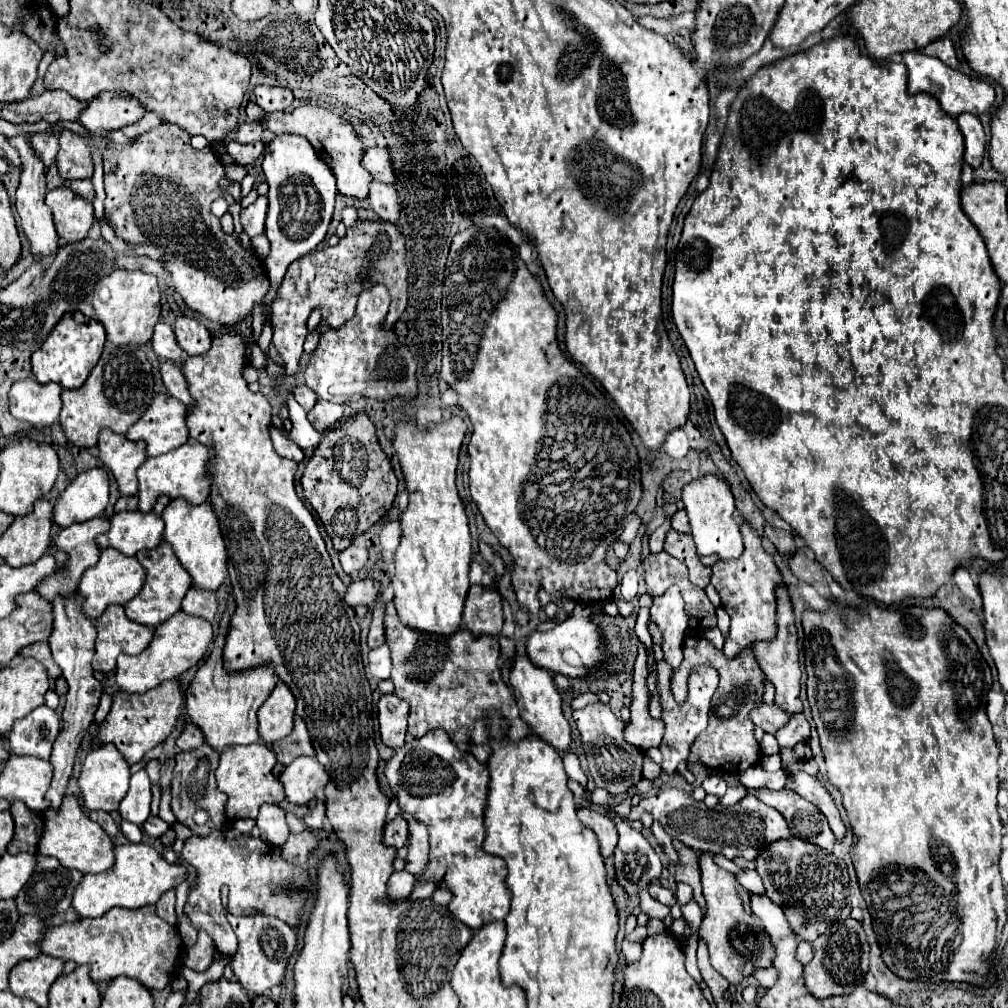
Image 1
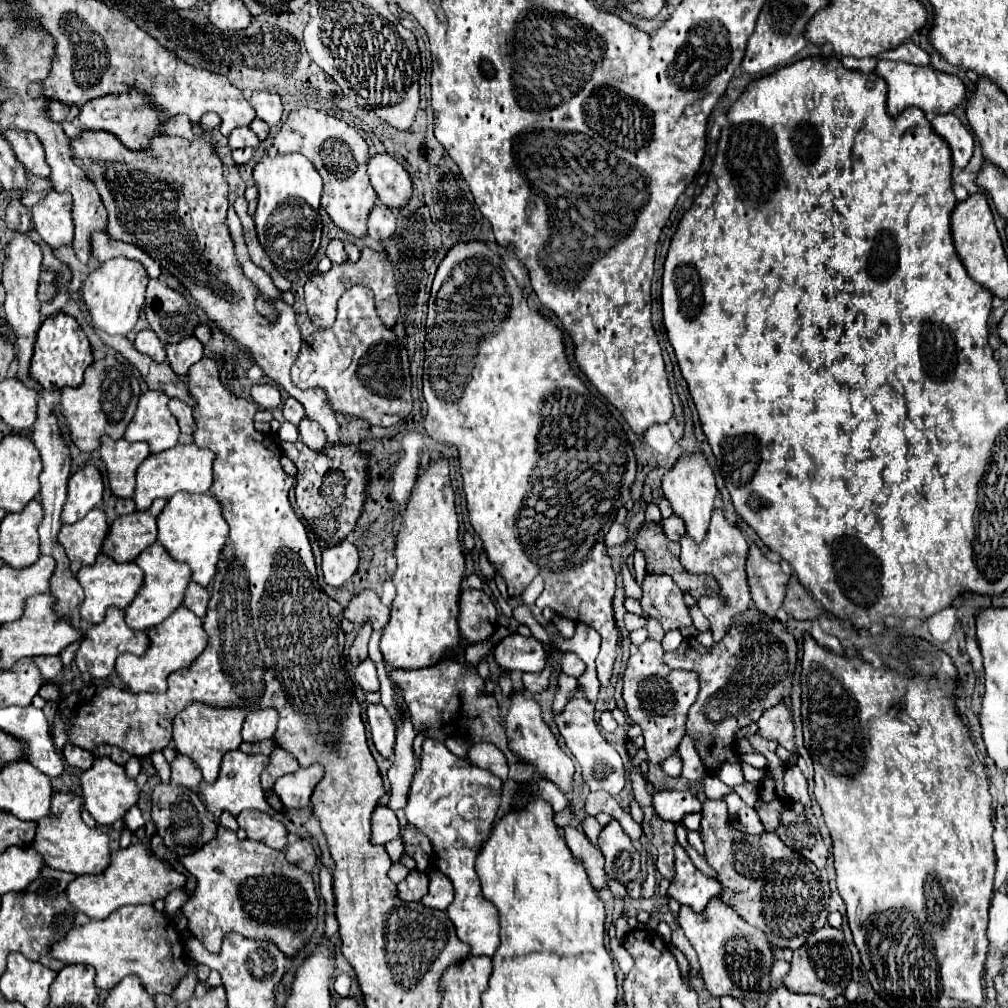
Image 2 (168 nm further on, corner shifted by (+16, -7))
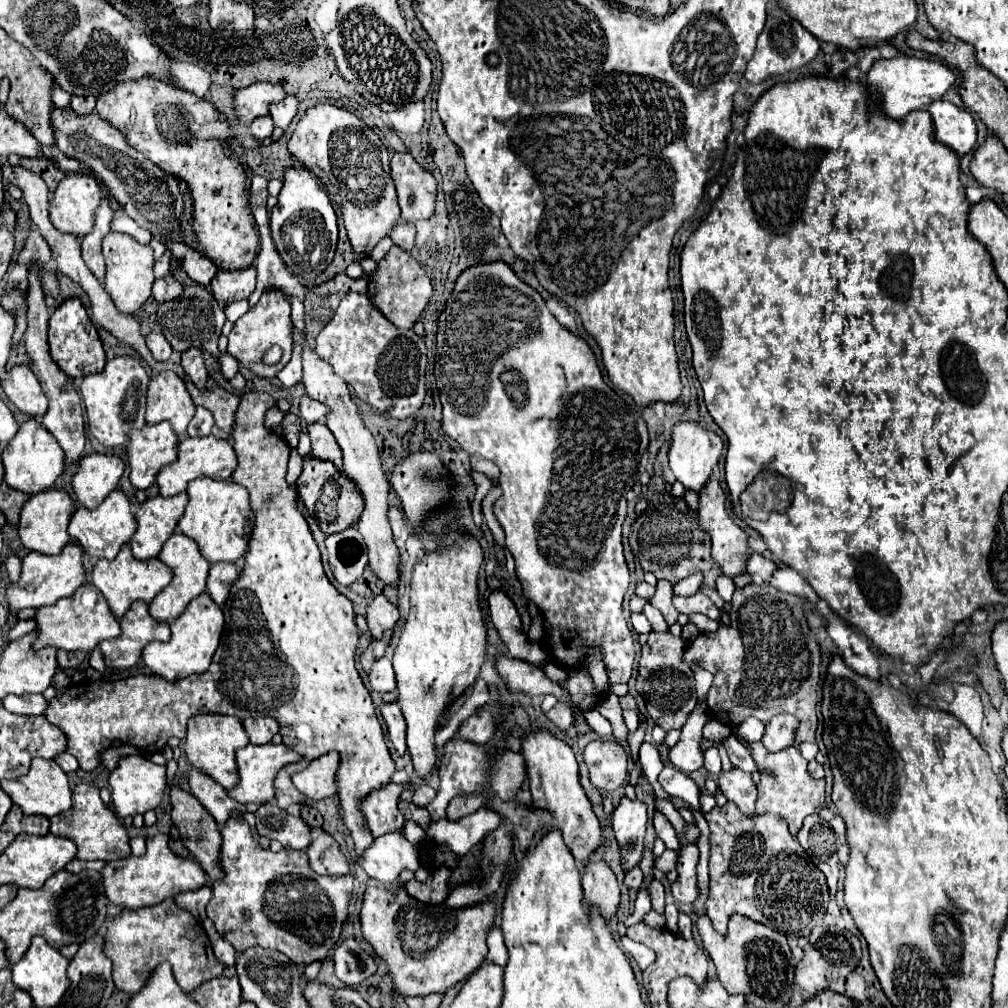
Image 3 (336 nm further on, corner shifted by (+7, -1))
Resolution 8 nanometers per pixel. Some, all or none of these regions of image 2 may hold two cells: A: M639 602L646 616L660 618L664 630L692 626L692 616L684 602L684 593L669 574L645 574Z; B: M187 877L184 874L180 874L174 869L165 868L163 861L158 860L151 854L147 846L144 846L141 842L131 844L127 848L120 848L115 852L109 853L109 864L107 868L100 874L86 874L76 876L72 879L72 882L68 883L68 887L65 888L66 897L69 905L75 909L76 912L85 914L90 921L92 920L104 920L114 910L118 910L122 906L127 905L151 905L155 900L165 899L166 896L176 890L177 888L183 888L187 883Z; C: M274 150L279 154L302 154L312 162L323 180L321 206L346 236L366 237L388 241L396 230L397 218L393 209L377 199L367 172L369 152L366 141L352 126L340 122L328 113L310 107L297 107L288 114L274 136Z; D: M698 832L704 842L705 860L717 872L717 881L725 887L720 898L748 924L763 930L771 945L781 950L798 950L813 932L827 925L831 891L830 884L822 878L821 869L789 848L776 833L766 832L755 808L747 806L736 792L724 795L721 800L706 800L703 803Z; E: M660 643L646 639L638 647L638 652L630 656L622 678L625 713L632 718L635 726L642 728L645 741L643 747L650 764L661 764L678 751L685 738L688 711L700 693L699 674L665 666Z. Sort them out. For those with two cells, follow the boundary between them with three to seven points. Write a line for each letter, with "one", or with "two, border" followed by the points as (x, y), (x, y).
A: one
B: one
C: two, border (377, 199), (367, 213), (367, 234)
D: two, border (723, 798), (726, 804), (727, 822), (734, 829), (749, 834), (765, 832)
E: one

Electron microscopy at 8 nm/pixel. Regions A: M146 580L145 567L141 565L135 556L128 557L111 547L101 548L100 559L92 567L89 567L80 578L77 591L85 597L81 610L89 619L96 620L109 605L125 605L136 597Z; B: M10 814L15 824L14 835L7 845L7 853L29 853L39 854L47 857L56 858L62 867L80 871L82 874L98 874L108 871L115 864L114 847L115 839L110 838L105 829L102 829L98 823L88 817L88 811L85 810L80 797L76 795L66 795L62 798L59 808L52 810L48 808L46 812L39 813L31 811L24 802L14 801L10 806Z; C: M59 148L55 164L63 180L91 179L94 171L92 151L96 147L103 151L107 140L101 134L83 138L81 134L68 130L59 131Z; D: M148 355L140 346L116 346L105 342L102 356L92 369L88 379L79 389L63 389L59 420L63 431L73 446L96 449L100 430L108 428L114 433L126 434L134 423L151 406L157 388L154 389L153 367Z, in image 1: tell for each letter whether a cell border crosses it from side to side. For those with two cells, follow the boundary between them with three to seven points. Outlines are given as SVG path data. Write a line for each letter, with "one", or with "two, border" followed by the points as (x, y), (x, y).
A: one
B: two, border (43, 813), (43, 831), (36, 846), (37, 853)
C: one
D: one

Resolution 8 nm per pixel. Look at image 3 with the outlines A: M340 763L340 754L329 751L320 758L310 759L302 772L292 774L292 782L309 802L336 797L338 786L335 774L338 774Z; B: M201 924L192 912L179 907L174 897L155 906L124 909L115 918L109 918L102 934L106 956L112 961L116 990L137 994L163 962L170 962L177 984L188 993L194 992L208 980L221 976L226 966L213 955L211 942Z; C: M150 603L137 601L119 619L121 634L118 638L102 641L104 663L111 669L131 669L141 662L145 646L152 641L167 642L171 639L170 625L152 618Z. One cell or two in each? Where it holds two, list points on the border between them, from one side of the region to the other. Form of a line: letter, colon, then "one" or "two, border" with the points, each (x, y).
A: one
B: one
C: one

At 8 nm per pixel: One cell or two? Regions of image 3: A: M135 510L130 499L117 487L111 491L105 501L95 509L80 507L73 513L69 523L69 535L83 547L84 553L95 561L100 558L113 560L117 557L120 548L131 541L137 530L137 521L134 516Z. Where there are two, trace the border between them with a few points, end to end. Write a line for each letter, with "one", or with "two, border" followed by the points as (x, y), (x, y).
A: one

